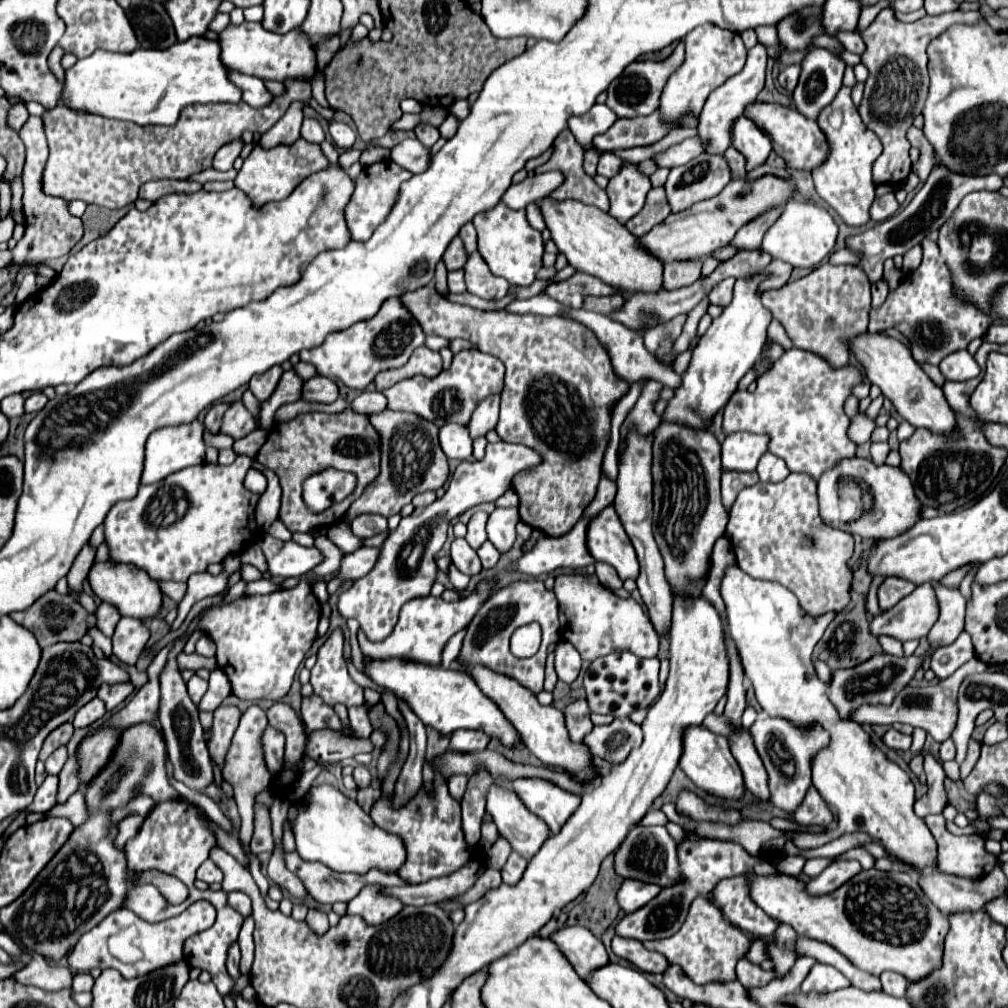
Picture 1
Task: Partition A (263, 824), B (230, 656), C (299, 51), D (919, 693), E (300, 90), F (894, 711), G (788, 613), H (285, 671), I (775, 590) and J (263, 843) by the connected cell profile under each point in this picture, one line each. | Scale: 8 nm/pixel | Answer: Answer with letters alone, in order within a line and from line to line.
A J
B H
C
D F
E
G I

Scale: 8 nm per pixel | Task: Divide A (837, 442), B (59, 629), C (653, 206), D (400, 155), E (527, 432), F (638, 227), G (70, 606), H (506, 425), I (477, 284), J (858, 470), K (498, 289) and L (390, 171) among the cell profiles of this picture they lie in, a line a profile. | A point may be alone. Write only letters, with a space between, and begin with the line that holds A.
A
B G
C F
D
E H
I K
J
L

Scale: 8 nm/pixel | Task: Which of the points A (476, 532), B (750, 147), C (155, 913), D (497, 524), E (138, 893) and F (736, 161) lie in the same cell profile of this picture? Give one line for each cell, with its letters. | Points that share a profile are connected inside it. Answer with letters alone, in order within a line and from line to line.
A
B
C E
D
F

